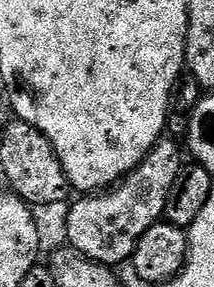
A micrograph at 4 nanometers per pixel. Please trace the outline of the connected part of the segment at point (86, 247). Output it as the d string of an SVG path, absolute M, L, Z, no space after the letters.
M164 137L144 157L141 165L137 165L134 171L130 171L114 187L84 194L79 200L76 198L66 208L66 242L77 249L79 255L92 259L94 263L112 269L118 268L118 263L130 264L137 249L137 241L141 241L141 237L145 237L145 233L149 233L149 229L153 229L153 225L160 223L167 214L169 189L173 189L173 181L177 181L179 171L185 166L185 155L181 147L180 151L170 137Z

